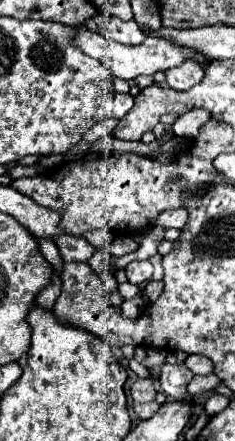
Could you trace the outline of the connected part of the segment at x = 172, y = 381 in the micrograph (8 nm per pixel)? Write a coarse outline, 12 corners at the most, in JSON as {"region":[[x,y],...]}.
{"region":[[161,365],[165,395],[183,401],[193,373],[185,365]]}

